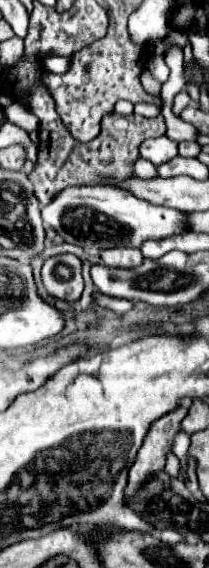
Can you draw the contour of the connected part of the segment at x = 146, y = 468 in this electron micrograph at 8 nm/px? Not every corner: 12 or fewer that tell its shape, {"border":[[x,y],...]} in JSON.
{"border":[[186,409],[150,425],[130,467],[126,501],[164,467]]}

